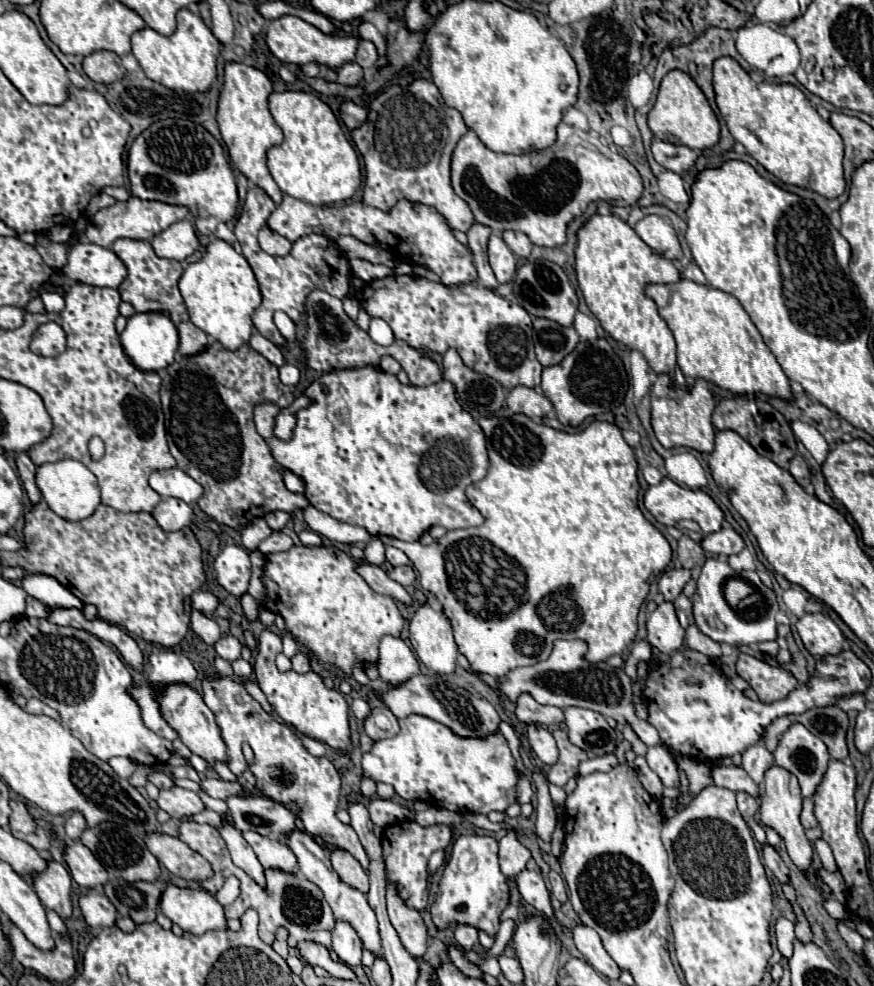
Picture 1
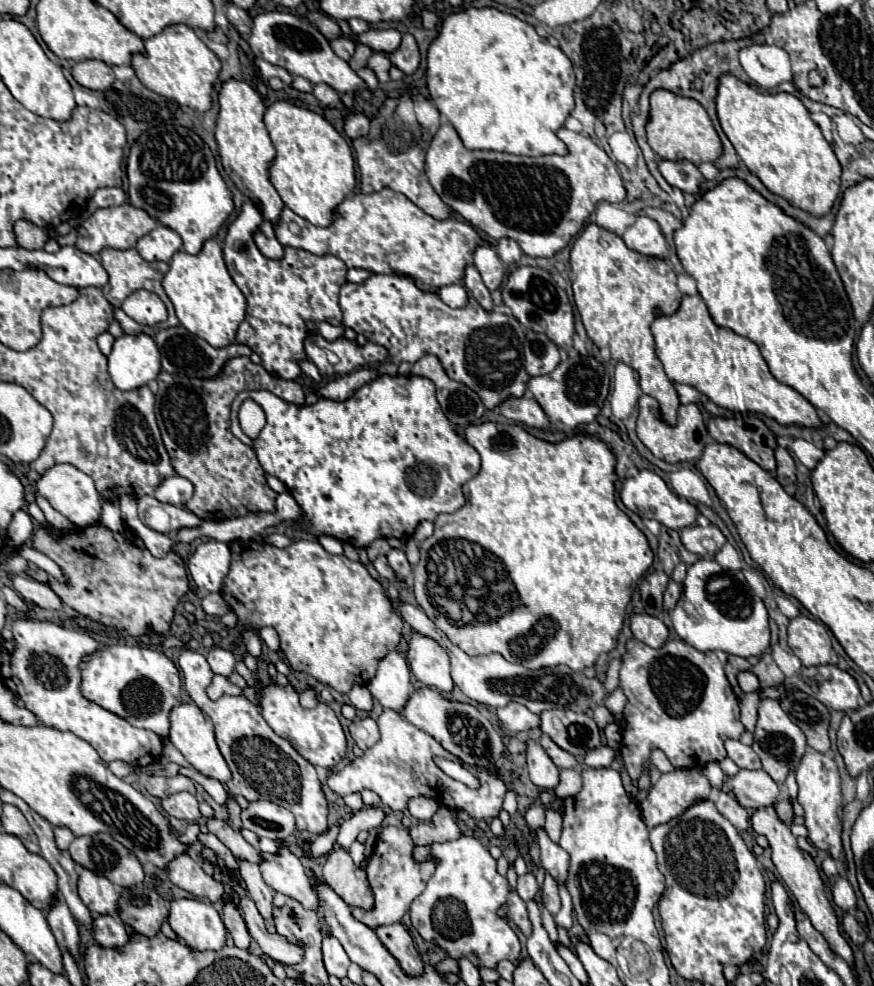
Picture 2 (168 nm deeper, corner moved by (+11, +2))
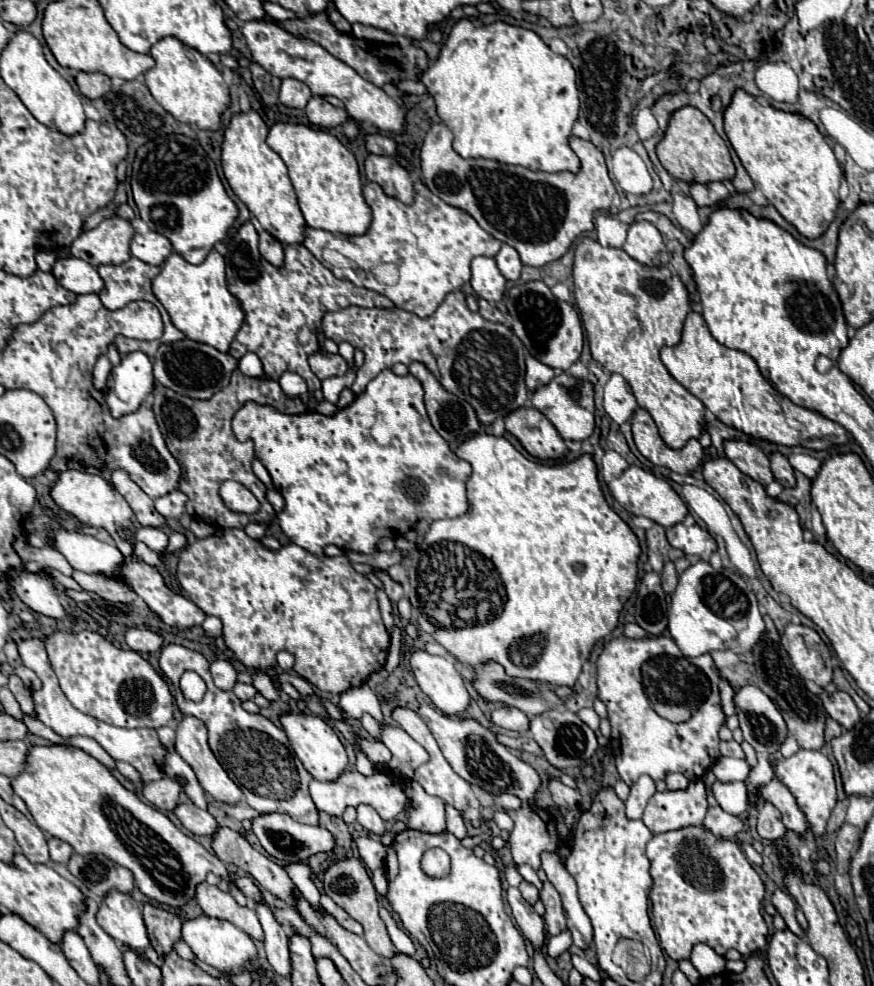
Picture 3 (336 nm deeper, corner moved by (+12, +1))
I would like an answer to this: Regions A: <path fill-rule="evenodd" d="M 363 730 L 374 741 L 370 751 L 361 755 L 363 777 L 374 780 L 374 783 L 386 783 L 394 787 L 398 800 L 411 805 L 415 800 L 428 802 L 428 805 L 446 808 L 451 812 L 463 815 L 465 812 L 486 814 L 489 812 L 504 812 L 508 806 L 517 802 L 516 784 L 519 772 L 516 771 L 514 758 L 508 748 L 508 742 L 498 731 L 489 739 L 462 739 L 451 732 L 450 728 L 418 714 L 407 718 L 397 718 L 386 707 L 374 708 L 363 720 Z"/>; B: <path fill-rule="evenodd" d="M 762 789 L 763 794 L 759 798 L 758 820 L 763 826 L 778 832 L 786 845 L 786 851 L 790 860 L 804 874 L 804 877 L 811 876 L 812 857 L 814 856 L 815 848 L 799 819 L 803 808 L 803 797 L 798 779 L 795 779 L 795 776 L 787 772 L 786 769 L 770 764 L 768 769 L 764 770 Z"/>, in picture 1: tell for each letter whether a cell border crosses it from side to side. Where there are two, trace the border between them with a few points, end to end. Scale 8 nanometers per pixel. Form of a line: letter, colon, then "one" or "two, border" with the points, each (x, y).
A: two, border (399, 719), (397, 721), (398, 731), (394, 735), (377, 739), (374, 742)
B: one

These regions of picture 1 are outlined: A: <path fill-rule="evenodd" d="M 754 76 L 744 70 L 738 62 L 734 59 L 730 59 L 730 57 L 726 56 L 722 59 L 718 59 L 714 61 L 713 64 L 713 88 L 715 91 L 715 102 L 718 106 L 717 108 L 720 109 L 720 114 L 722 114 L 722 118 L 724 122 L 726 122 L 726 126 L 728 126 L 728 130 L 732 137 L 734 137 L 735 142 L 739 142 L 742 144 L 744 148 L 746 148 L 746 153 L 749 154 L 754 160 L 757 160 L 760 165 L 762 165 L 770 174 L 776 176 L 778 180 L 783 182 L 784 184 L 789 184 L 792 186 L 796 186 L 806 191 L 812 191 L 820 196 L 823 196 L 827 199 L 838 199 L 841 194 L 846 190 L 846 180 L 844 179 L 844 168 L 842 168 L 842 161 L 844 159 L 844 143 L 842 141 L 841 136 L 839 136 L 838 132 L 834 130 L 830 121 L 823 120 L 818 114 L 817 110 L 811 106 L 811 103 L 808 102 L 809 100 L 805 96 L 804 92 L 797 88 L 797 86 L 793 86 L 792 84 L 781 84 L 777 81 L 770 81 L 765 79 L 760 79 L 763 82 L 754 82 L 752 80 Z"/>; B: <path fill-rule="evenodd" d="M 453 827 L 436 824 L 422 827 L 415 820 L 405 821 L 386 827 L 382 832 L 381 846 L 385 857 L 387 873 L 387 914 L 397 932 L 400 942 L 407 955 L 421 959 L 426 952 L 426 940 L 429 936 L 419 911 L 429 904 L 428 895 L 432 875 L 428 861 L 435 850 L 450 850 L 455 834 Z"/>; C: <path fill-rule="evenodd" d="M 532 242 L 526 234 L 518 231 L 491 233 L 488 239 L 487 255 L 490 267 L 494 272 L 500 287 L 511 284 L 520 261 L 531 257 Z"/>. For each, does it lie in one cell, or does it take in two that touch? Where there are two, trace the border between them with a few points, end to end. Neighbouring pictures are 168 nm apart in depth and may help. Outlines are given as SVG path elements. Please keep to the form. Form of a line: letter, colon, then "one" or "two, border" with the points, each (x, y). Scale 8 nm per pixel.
A: one
B: two, border (388, 883), (394, 886), (395, 892), (403, 903), (418, 911)
C: two, border (500, 234), (507, 247), (518, 260)

